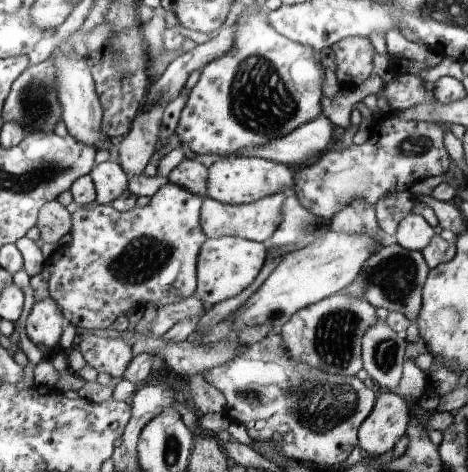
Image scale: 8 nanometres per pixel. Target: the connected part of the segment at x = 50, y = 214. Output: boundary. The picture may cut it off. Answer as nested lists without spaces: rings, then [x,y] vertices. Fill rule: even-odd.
[[[54,199],[41,209],[37,227],[44,242],[56,244],[62,236],[70,232],[70,228],[73,228],[72,223],[70,212],[62,206],[61,202]]]

